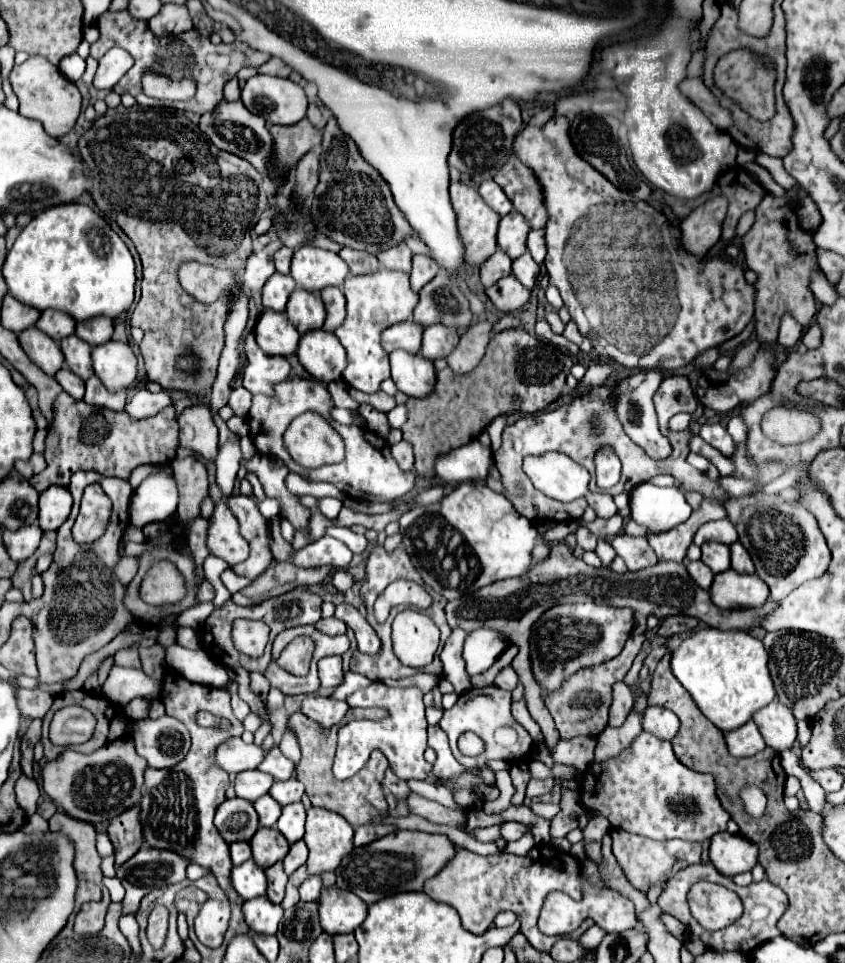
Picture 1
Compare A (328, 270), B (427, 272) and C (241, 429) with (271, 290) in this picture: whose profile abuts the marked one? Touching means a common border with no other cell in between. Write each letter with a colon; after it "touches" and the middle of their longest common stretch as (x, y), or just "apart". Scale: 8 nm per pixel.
A: touches (293, 280)
B: apart
C: apart

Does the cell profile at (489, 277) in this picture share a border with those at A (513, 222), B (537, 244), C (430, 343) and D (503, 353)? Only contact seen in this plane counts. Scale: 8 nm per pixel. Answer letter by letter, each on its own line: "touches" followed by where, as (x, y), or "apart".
A: touches (505, 253)
B: apart
C: apart
D: apart

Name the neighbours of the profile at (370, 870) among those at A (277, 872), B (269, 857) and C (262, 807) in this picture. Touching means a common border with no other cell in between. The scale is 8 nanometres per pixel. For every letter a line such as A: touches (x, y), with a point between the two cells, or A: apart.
A: apart
B: apart
C: apart

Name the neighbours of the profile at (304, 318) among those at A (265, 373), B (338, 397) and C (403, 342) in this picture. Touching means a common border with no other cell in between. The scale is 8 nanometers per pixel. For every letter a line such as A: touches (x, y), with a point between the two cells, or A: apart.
A: apart
B: apart
C: apart

